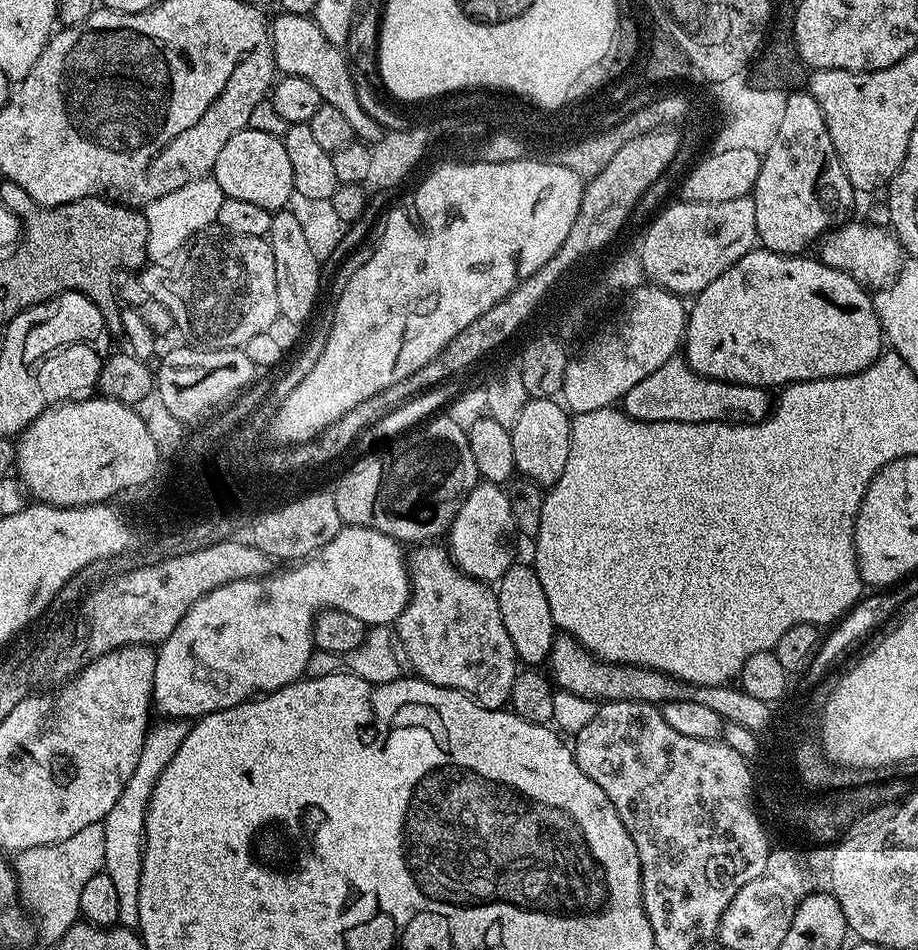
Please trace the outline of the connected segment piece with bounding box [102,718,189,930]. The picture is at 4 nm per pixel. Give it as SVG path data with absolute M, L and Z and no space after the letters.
M168 718L160 723L164 724L158 725L157 728L156 725L149 727L148 737L145 738L144 745L142 746L142 754L138 754L138 766L134 766L134 774L130 778L130 782L126 782L126 786L122 786L122 794L118 794L118 802L114 802L110 814L106 814L106 818L102 821L104 833L106 834L104 872L110 878L110 882L114 882L114 891L118 894L118 921L123 927L133 930L139 929L140 926L138 922L138 886L142 882L146 810L162 770L166 770L166 766L170 766L170 758L174 758L174 754L178 754L178 746L186 738L189 730L189 725L182 720Z

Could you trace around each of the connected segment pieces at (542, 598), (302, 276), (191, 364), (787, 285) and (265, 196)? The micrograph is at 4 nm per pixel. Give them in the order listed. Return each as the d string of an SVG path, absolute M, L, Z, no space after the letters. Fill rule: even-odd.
M513 562L495 585L494 591L498 598L498 610L502 610L502 626L506 626L510 642L514 642L519 663L524 666L543 665L552 653L558 629L550 614L550 602L546 602L546 590L542 590L542 582L538 582L535 567L528 565L527 568L520 562Z
M280 210L273 215L266 239L271 246L271 253L274 254L275 282L281 319L294 324L305 319L306 322L313 315L312 310L320 292L320 258L310 250L306 234L303 233L297 216L291 210Z
M188 347L192 348L170 349L165 356L159 357L159 364L154 369L154 391L161 396L166 409L185 426L191 426L195 420L207 421L258 376L258 369L250 358L246 358L243 348Z
M753 250L746 253L734 266L727 268L710 286L706 286L701 292L695 293L696 300L686 312L684 326L684 339L682 341L682 356L688 361L688 367L692 368L700 376L711 380L725 380L731 384L745 384L765 390L779 389L781 386L795 384L798 380L821 380L827 376L853 376L862 370L866 370L877 360L880 353L885 351L886 341L880 330L880 319L876 316L876 307L872 305L872 296L869 289L858 283L850 274L842 270L834 270L826 266L818 258L811 260L808 254L785 254L782 252L770 252L767 250Z
M250 127L234 134L234 138L222 146L218 162L214 162L210 176L218 182L218 186L222 186L225 196L254 202L273 213L283 209L296 190L294 170L290 170L290 158L286 154L283 139L262 134L262 130Z

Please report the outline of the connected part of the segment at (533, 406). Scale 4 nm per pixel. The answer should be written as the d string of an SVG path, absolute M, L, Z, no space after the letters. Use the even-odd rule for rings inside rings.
M529 398L520 407L520 413L511 421L510 431L514 442L514 462L517 473L525 481L537 486L551 486L562 478L566 458L570 458L572 422L570 413L559 399L538 400Z

